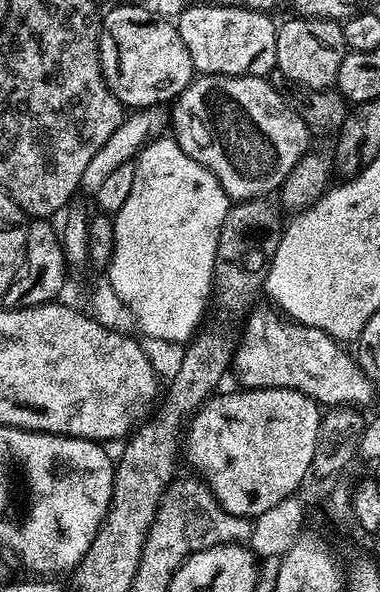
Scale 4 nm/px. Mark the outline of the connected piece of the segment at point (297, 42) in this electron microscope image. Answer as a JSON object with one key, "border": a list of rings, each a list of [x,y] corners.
{"border":[[[300,16],[281,23],[276,30],[276,68],[301,88],[332,88],[345,54],[344,30],[337,21],[319,16]]]}

